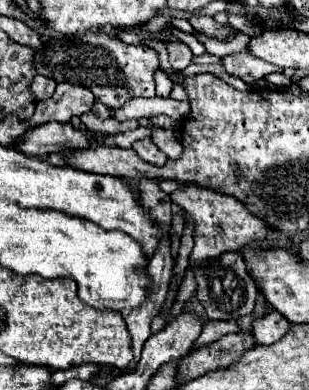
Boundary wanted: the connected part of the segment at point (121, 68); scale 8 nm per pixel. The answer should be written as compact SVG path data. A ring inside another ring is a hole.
M88 31L82 35L54 37L44 43L34 55L34 65L40 75L60 81L82 83L100 103L110 109L122 107L132 97L154 97L154 71L158 53L148 45L126 45L116 35L104 31Z

